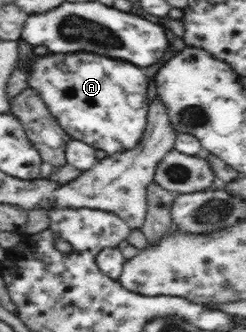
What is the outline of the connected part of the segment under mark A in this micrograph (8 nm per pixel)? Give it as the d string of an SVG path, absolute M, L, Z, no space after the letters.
M74 52L74 54L46 54L37 56L30 63L28 87L34 89L46 107L56 118L61 129L72 139L89 144L92 148L104 150L109 155L126 152L134 148L147 128L147 112L149 78L145 70L130 62L114 58L106 58L92 52Z

